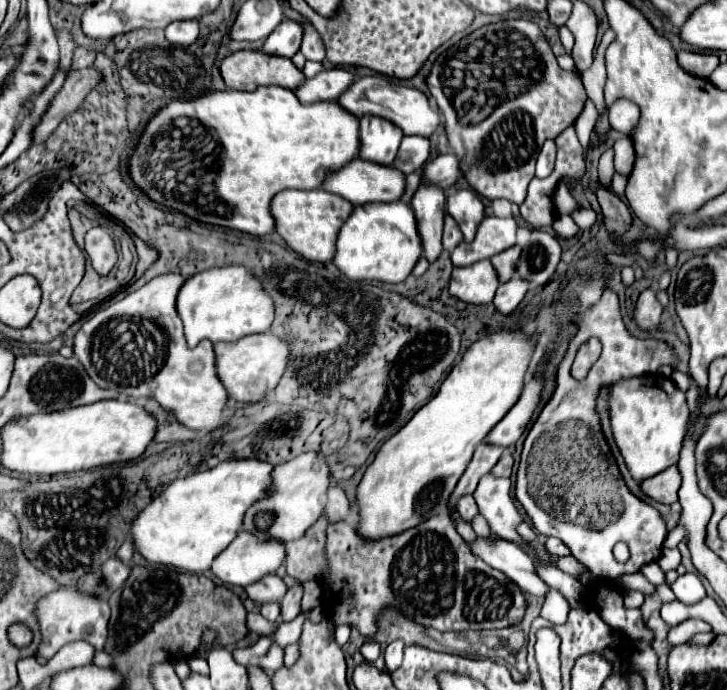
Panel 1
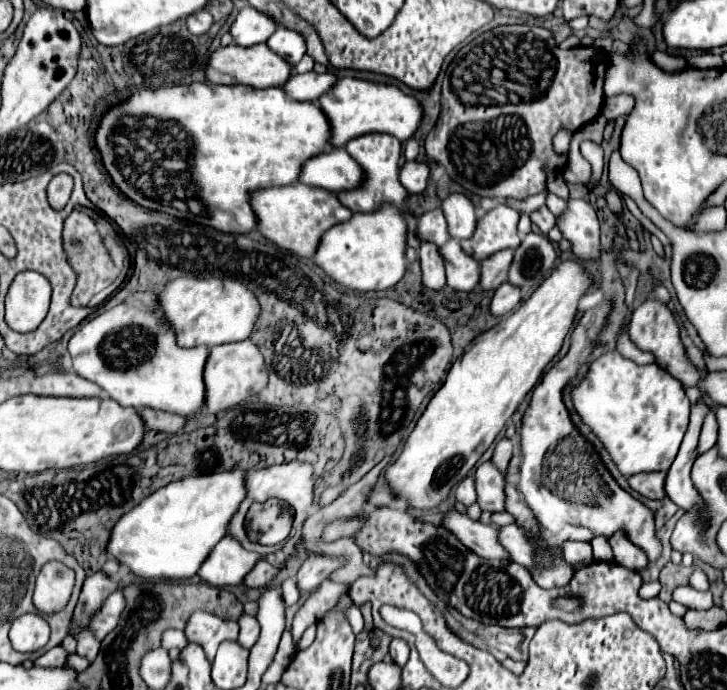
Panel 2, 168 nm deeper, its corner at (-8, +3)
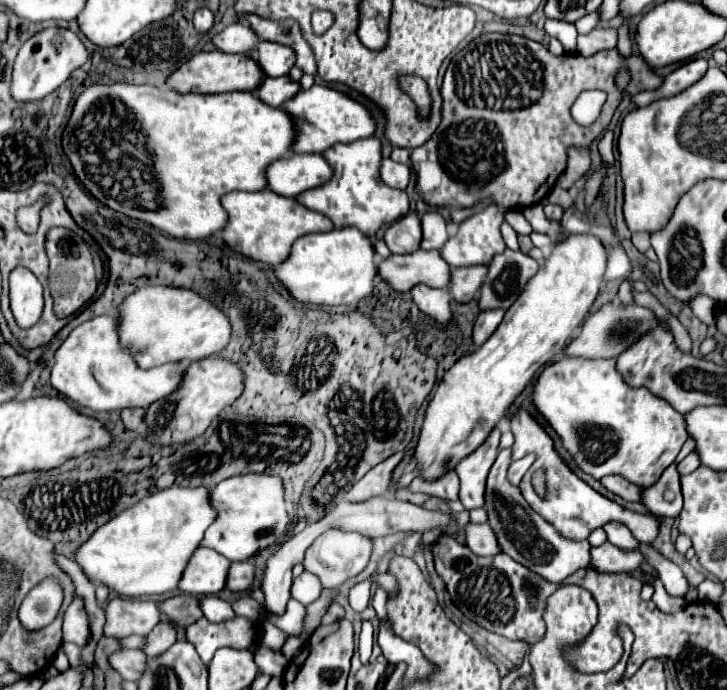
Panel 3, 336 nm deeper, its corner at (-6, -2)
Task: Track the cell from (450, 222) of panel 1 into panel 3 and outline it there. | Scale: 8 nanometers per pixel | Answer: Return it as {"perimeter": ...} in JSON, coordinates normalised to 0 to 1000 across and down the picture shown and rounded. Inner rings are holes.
{"perimeter":[[[560,309],[557,314],[541,320],[532,329],[527,349],[538,367],[568,367],[576,361],[576,343],[579,343],[576,314]]]}

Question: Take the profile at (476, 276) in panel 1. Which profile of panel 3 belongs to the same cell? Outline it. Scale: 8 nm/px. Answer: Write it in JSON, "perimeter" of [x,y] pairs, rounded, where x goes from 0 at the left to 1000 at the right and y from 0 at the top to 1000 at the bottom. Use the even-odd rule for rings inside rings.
{"perimeter":[[[571,364],[532,372],[519,384],[519,399],[549,425],[560,425],[576,410],[612,419],[620,387],[604,372],[604,364]]]}

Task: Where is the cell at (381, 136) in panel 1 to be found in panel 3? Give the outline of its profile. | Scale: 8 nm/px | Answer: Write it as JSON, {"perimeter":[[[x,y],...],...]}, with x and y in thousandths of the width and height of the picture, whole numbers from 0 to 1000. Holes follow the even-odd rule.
{"perimeter":[[[519,199],[491,201],[486,207],[461,207],[458,213],[444,219],[444,228],[458,245],[455,262],[433,274],[422,274],[422,280],[411,280],[409,291],[417,300],[453,314],[461,332],[488,329],[497,338],[513,343],[524,326],[535,326],[563,306],[560,280],[538,274],[527,268],[527,262],[521,262],[524,204]]]}

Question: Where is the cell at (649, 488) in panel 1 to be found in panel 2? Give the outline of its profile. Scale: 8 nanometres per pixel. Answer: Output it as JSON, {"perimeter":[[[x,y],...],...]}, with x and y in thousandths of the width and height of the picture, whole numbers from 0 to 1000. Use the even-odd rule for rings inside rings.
{"perimeter":[[[893,684],[865,690],[865,701],[871,710],[890,722],[915,722],[915,684]]]}

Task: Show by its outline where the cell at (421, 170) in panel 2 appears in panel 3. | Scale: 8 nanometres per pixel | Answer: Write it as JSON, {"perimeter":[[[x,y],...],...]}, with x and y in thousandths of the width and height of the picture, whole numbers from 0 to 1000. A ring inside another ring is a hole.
{"perimeter":[[[530,228],[524,233],[524,242],[521,242],[521,257],[530,268],[541,271],[541,274],[560,274],[563,268],[563,254],[565,254],[565,245],[554,236],[543,236],[541,230]]]}

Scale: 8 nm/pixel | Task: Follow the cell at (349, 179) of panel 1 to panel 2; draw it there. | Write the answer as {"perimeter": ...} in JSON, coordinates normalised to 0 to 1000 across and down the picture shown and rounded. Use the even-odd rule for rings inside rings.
{"perimeter":[[[469,212],[425,232],[411,264],[455,278],[477,278],[494,272],[502,264],[502,246]]]}

